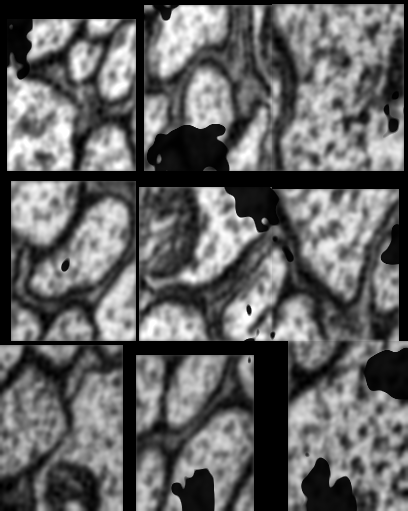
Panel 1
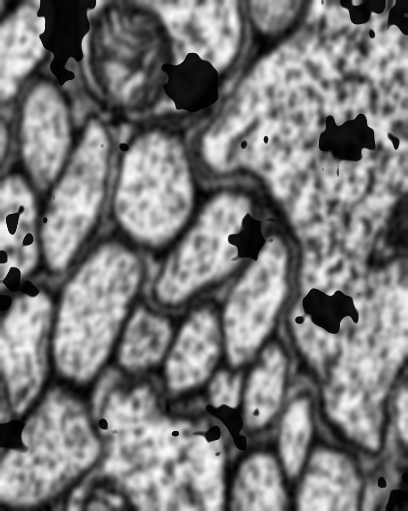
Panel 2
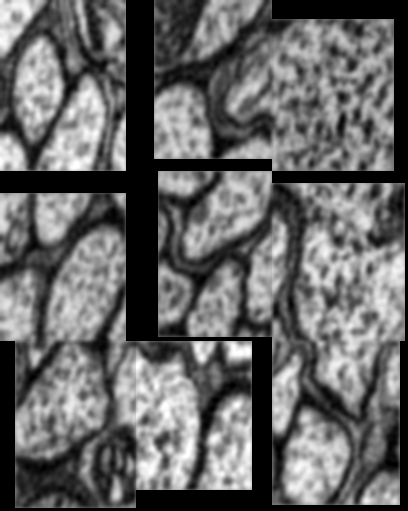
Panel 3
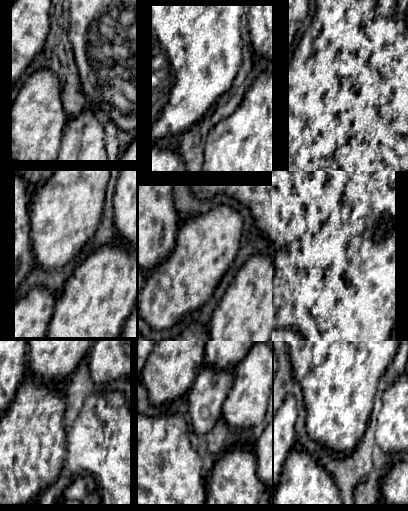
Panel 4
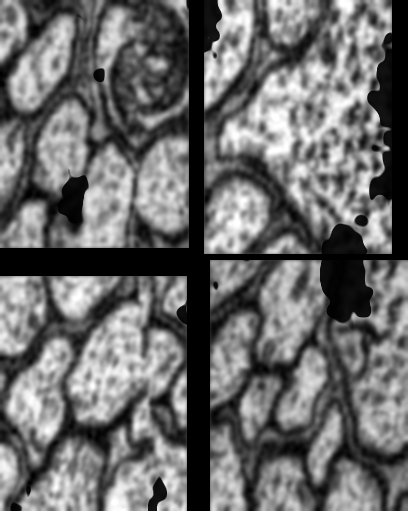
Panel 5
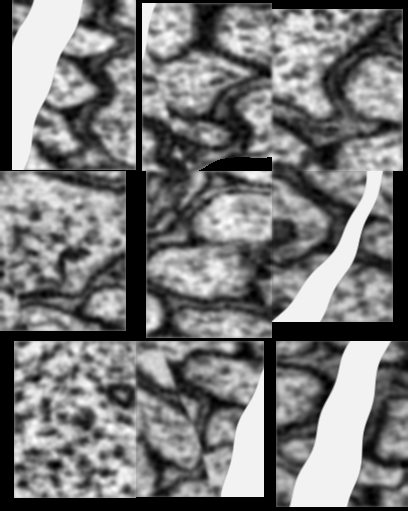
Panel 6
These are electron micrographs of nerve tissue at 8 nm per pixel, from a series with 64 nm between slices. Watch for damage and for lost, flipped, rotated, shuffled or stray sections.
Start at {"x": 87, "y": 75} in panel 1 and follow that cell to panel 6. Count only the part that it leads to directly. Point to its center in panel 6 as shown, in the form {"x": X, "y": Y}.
{"x": 82, "y": 40}

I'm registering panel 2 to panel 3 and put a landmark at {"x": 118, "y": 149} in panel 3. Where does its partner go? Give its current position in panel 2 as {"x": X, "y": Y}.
{"x": 124, "y": 184}

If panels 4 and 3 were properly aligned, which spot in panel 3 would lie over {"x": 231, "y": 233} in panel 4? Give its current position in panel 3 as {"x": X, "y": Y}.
{"x": 268, "y": 152}

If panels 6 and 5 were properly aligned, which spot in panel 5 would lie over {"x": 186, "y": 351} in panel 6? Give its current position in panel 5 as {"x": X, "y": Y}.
{"x": 267, "y": 307}

